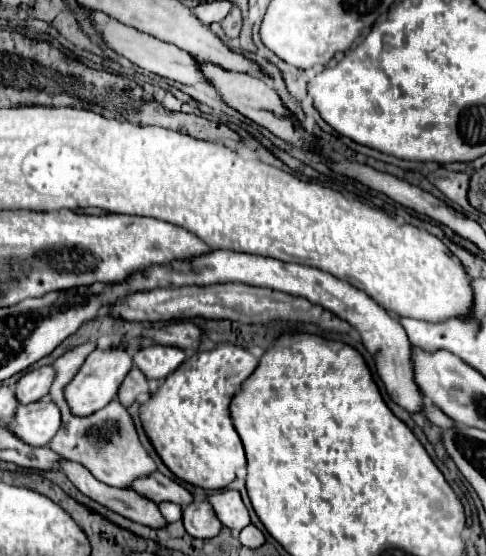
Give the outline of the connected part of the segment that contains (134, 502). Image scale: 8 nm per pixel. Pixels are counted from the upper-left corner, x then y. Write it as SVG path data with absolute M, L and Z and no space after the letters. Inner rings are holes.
M62 461L62 471L76 485L78 491L94 499L96 503L108 507L110 511L152 529L162 529L168 525L162 513L158 511L158 505L148 501L146 497L130 489L112 489L110 485L102 485L96 477L90 477L88 469L82 469L82 465L78 463Z

